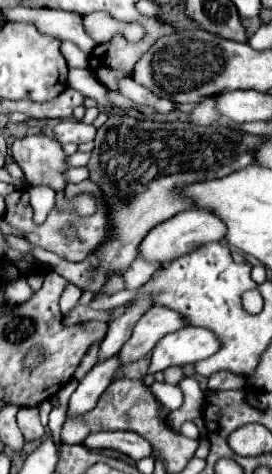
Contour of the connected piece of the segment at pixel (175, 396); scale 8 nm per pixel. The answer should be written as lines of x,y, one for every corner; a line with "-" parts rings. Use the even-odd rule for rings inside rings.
154,382
150,390
170,411
180,408
183,404
184,395
178,385

